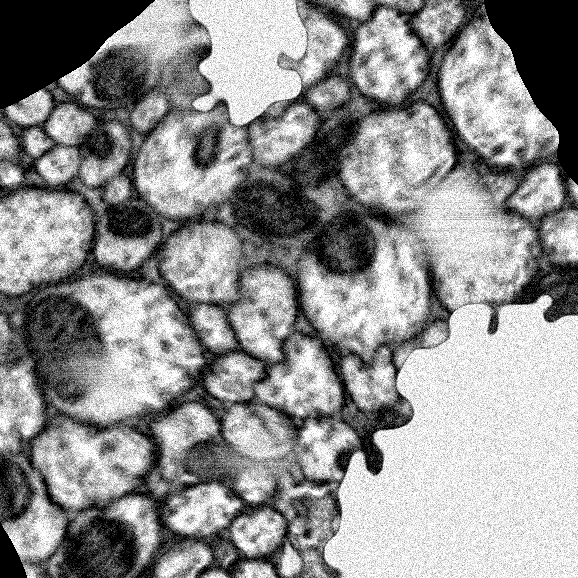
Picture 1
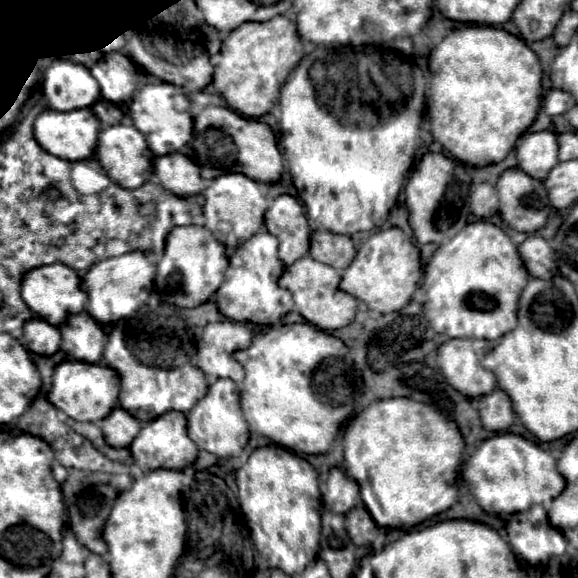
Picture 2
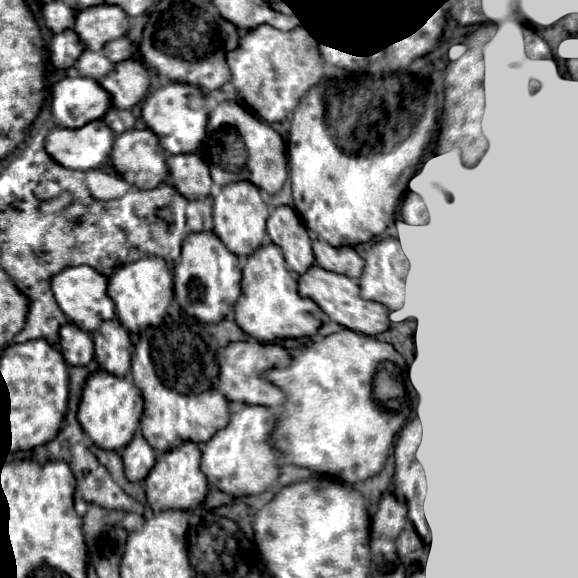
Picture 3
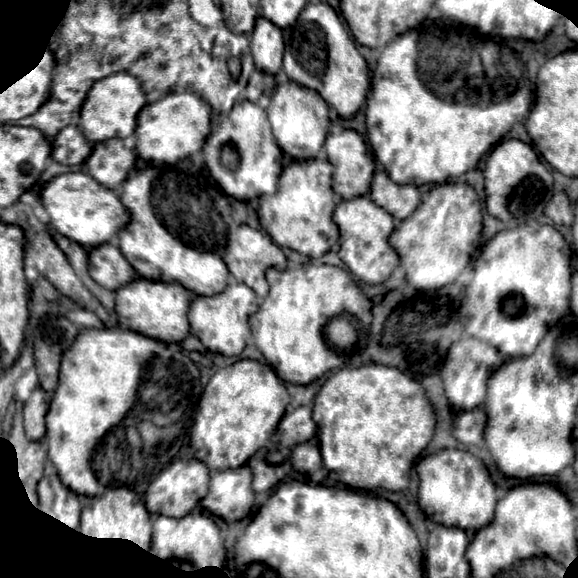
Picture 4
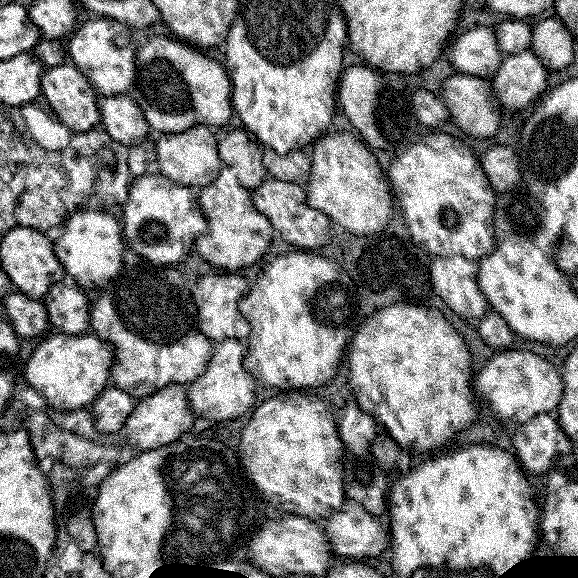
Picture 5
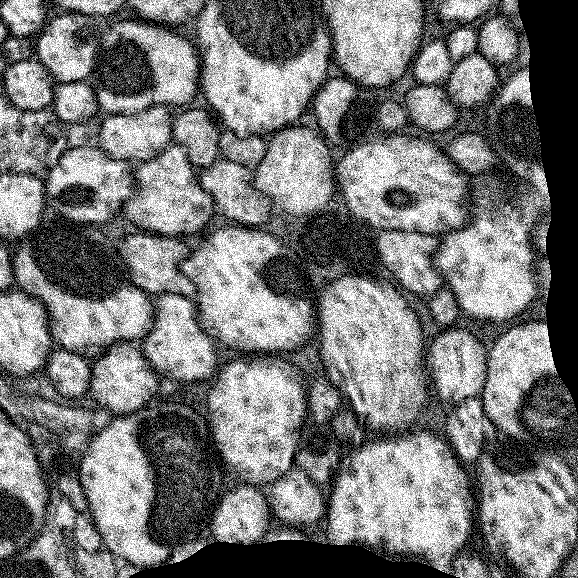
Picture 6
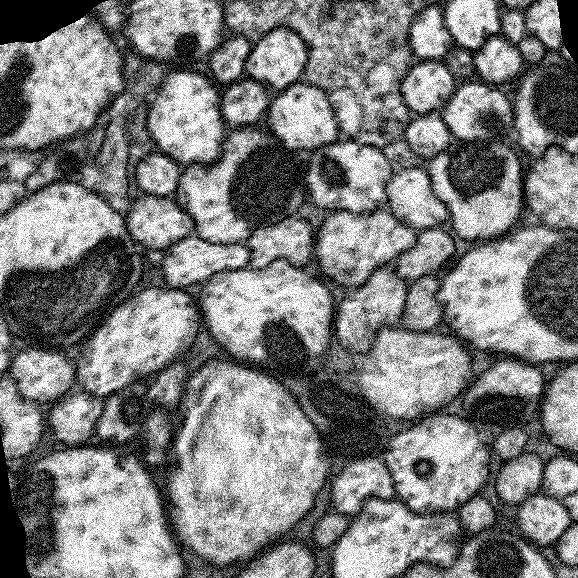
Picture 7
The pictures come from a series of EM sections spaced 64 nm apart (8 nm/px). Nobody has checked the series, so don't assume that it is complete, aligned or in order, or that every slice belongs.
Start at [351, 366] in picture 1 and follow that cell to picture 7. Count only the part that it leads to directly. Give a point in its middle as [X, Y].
[287, 240]

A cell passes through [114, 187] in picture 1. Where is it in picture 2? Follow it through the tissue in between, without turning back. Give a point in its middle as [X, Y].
[485, 200]

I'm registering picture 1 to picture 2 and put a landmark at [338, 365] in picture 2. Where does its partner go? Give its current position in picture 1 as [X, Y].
[327, 250]

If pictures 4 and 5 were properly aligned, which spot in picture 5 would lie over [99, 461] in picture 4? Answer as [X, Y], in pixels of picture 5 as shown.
[174, 557]

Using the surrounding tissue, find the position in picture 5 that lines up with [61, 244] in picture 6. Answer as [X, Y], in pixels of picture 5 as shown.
[142, 292]

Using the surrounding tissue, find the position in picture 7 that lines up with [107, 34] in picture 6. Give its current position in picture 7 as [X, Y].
[502, 147]

